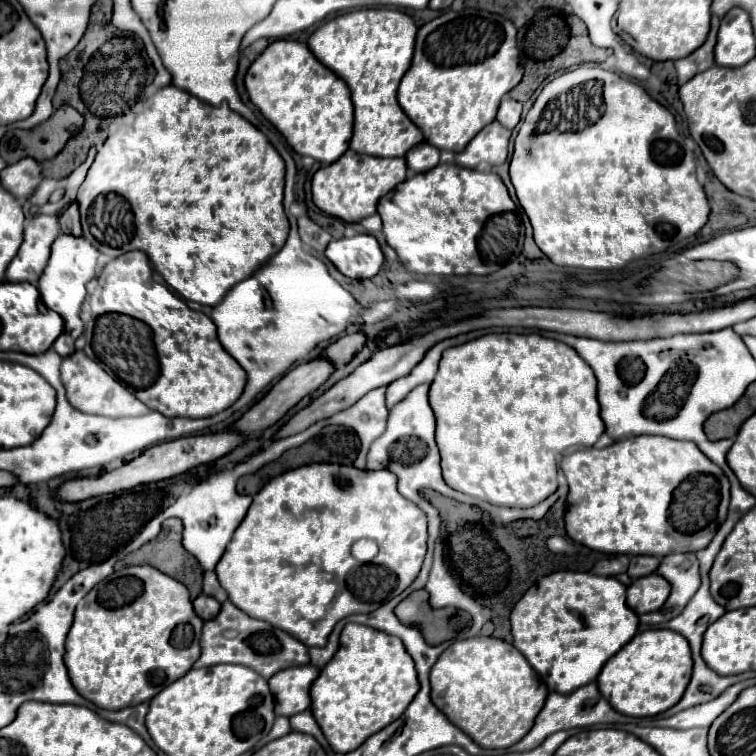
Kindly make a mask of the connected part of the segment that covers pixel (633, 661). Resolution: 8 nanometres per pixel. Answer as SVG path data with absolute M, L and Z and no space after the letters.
M645 630L627 642L601 670L597 684L609 704L627 716L657 716L673 708L691 680L693 658L687 638L673 630Z

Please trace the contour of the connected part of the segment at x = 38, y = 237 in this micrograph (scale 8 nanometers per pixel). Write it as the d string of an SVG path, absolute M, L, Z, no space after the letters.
M33 216L25 224L25 240L5 272L7 282L31 282L37 286L37 280L47 266L49 248L59 236L57 216Z

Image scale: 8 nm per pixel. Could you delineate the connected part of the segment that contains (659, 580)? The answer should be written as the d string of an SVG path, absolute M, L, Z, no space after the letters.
M649 574L649 576L637 578L627 588L627 604L637 614L655 612L665 604L665 600L669 598L669 592L671 592L671 584L663 576Z

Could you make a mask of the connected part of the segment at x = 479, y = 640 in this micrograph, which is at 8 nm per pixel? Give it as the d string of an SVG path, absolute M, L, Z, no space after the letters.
M475 636L475 638L467 638L467 640L455 640L455 642L439 656L439 660L435 662L435 666L431 668L431 700L433 700L433 704L435 704L457 728L461 728L467 736L471 736L475 744L479 744L479 746L483 746L483 748L509 748L509 746L517 744L517 742L533 728L535 716L541 712L547 694L549 694L549 690L547 690L545 682L543 682L543 680L539 678L539 674L531 668L531 664L527 664L527 660L523 658L523 654L521 654L513 644L509 644L509 642L505 642L505 640L499 640L499 638L493 638L493 636L489 636L489 638L485 638L485 636Z

